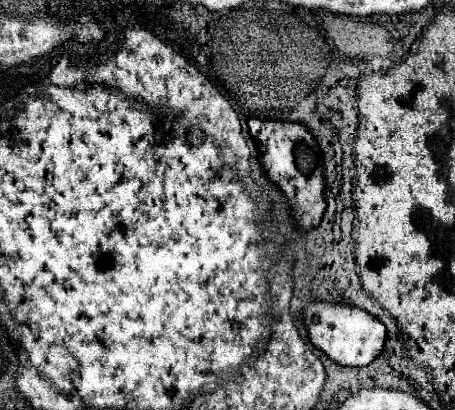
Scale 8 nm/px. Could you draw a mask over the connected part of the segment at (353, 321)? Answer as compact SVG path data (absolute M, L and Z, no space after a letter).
M312 302L304 310L304 318L306 318L306 328L310 332L312 344L320 348L330 360L336 360L342 366L366 366L384 348L384 342L386 342L384 324L360 308Z

